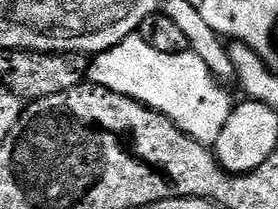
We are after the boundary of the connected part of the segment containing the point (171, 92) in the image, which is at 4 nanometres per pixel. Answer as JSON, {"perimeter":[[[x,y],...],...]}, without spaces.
{"perimeter":[[[138,33],[95,56],[88,64],[87,78],[98,87],[105,87],[151,107],[194,141],[205,145],[214,145],[218,141],[218,133],[234,110],[233,100],[230,101],[223,90],[225,88],[209,72],[201,57],[192,50],[177,55],[158,53],[158,49],[150,49]]]}

